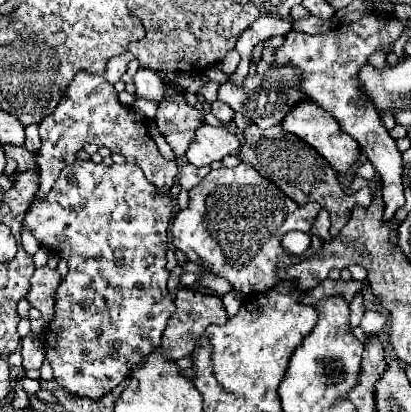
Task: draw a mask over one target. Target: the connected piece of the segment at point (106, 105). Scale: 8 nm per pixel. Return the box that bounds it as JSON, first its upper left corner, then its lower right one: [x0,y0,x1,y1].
[36,70,180,198]

